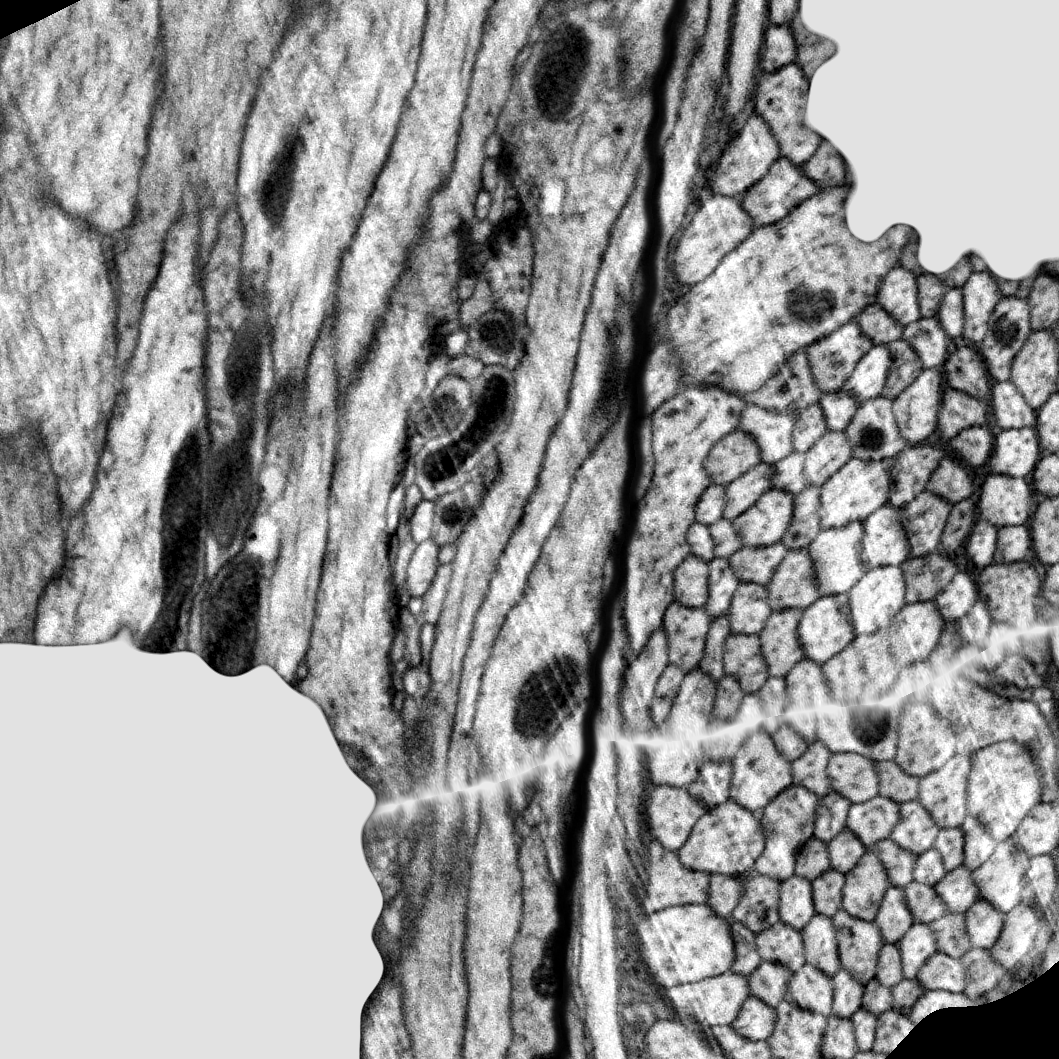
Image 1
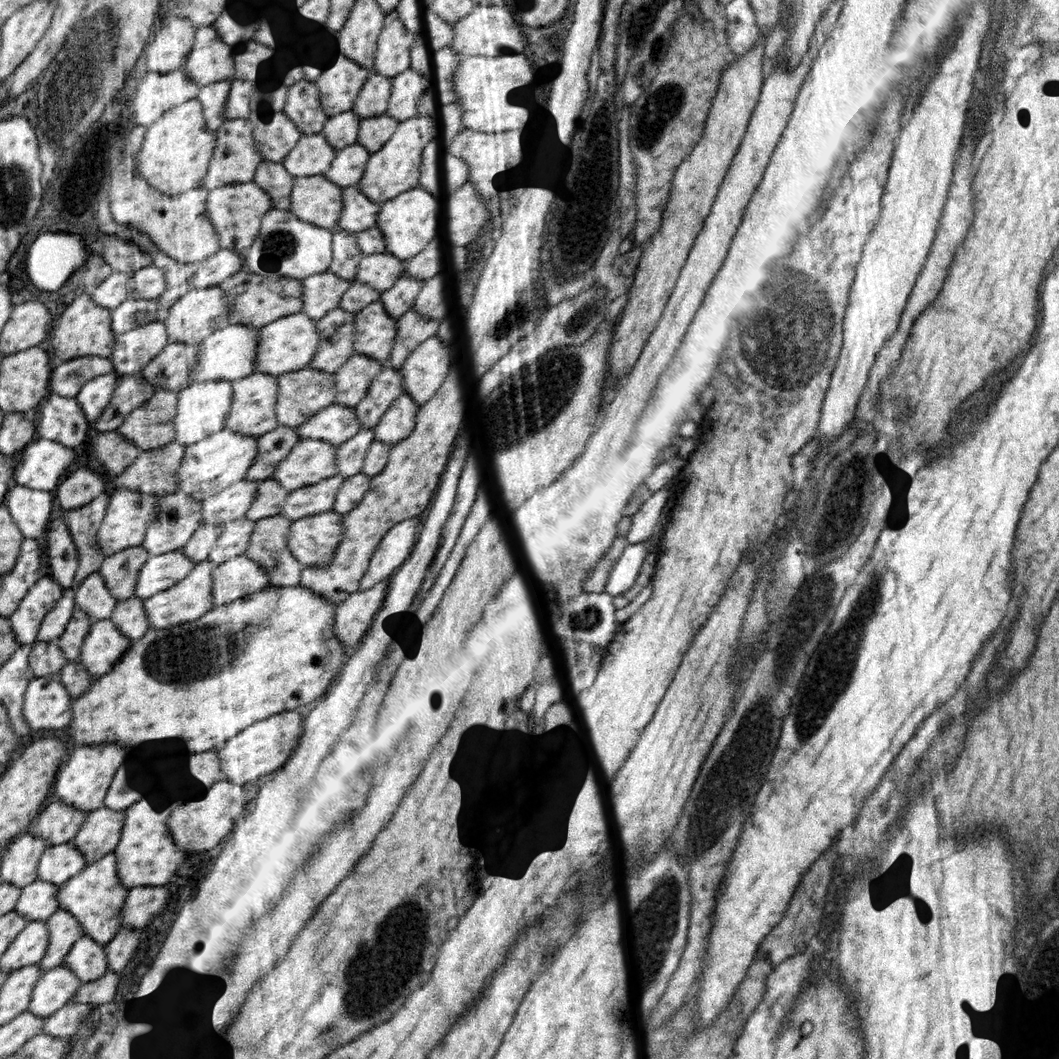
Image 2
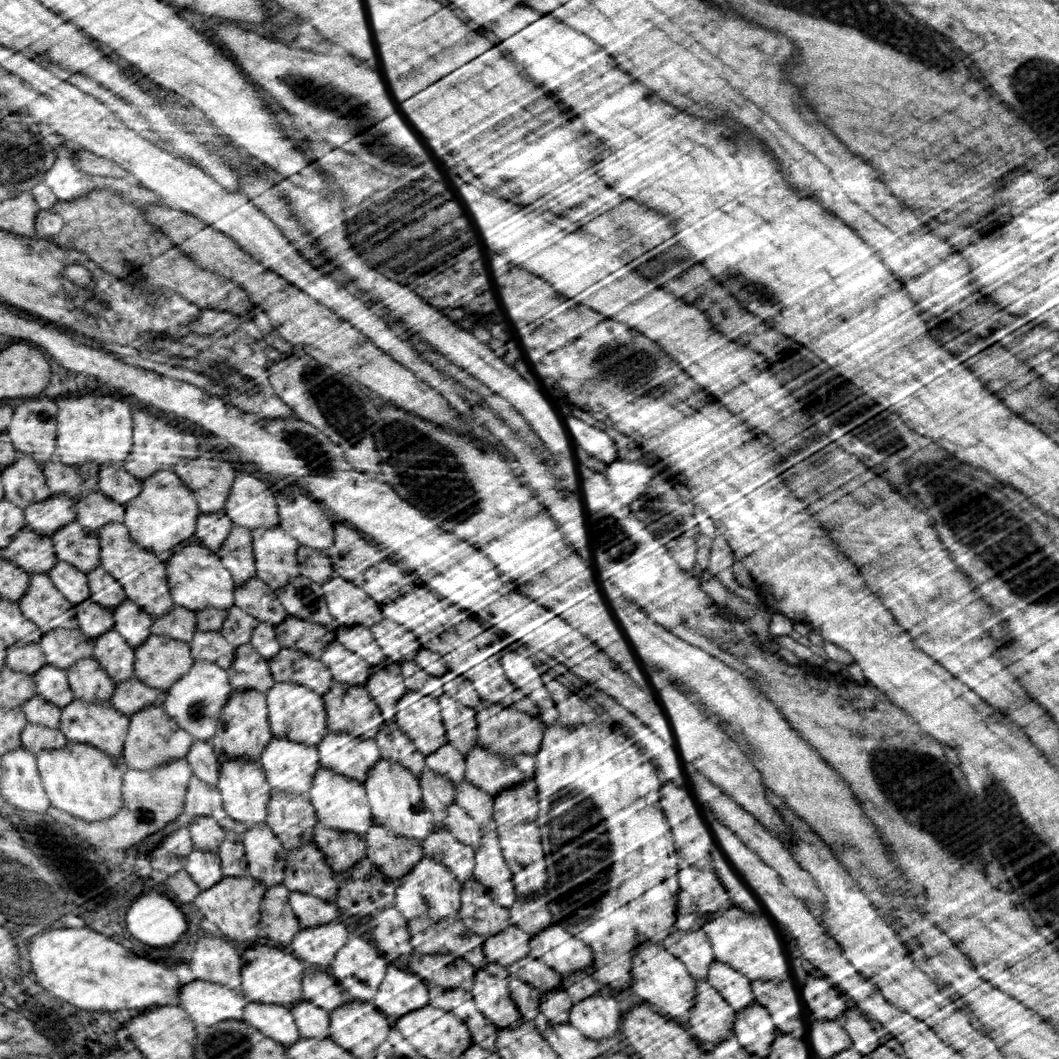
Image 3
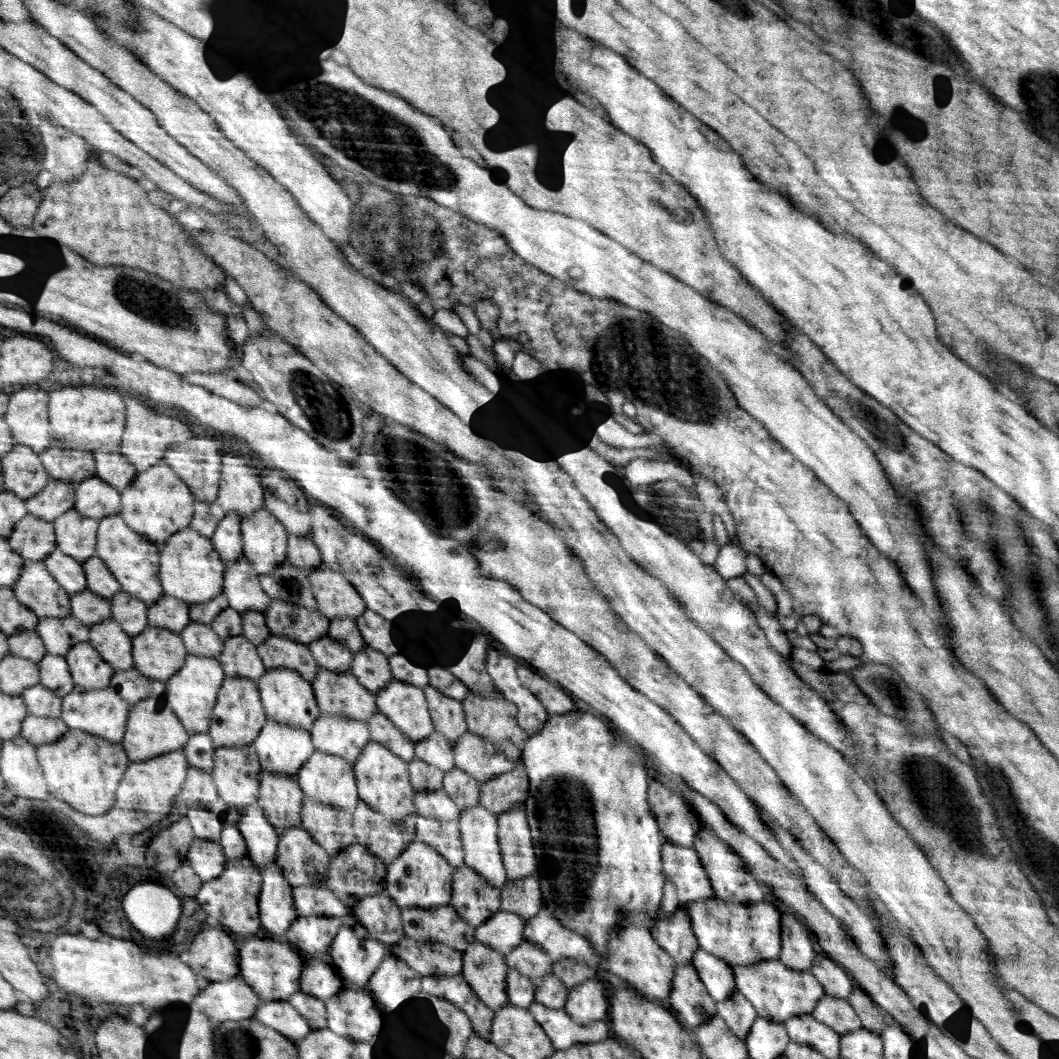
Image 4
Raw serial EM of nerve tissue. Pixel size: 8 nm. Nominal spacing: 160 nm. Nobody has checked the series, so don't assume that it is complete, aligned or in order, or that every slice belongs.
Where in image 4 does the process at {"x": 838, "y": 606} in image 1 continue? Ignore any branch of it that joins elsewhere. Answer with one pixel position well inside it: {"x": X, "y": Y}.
{"x": 290, "y": 700}

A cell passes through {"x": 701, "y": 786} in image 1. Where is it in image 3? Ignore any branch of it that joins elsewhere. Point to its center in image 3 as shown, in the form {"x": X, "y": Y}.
{"x": 212, "y": 529}

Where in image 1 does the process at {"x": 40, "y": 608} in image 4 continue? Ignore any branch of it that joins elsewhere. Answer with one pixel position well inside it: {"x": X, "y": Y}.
{"x": 866, "y": 883}

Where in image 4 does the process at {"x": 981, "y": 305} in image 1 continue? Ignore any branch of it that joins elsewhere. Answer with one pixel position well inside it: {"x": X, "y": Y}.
{"x": 485, "y": 969}

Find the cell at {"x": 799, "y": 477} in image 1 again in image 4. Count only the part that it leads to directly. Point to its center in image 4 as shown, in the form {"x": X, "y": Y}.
{"x": 436, "y": 751}

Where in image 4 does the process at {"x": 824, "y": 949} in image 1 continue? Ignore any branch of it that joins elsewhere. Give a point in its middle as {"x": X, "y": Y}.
{"x": 35, "y": 540}

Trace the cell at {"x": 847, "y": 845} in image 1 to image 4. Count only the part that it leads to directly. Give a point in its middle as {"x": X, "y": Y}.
{"x": 91, "y": 610}

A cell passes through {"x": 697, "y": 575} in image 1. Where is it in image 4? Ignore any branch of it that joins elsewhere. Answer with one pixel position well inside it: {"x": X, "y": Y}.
{"x": 378, "y": 633}

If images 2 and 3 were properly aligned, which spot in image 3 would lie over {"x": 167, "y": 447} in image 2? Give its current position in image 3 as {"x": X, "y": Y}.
{"x": 371, "y": 861}

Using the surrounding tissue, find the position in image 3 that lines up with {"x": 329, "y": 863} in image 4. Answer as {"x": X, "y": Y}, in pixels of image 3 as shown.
{"x": 335, "y": 861}

